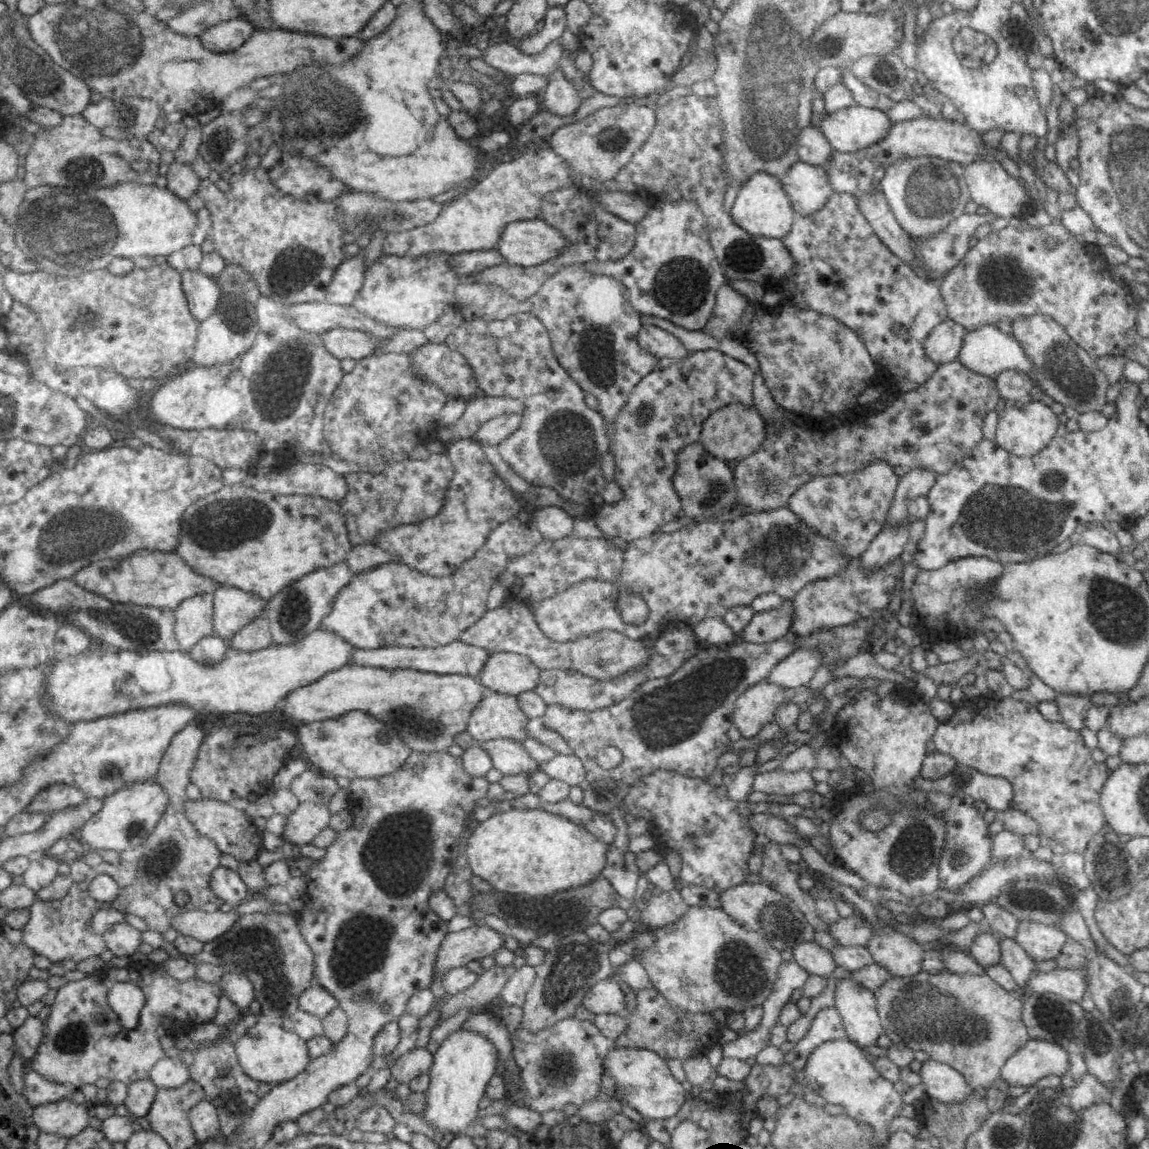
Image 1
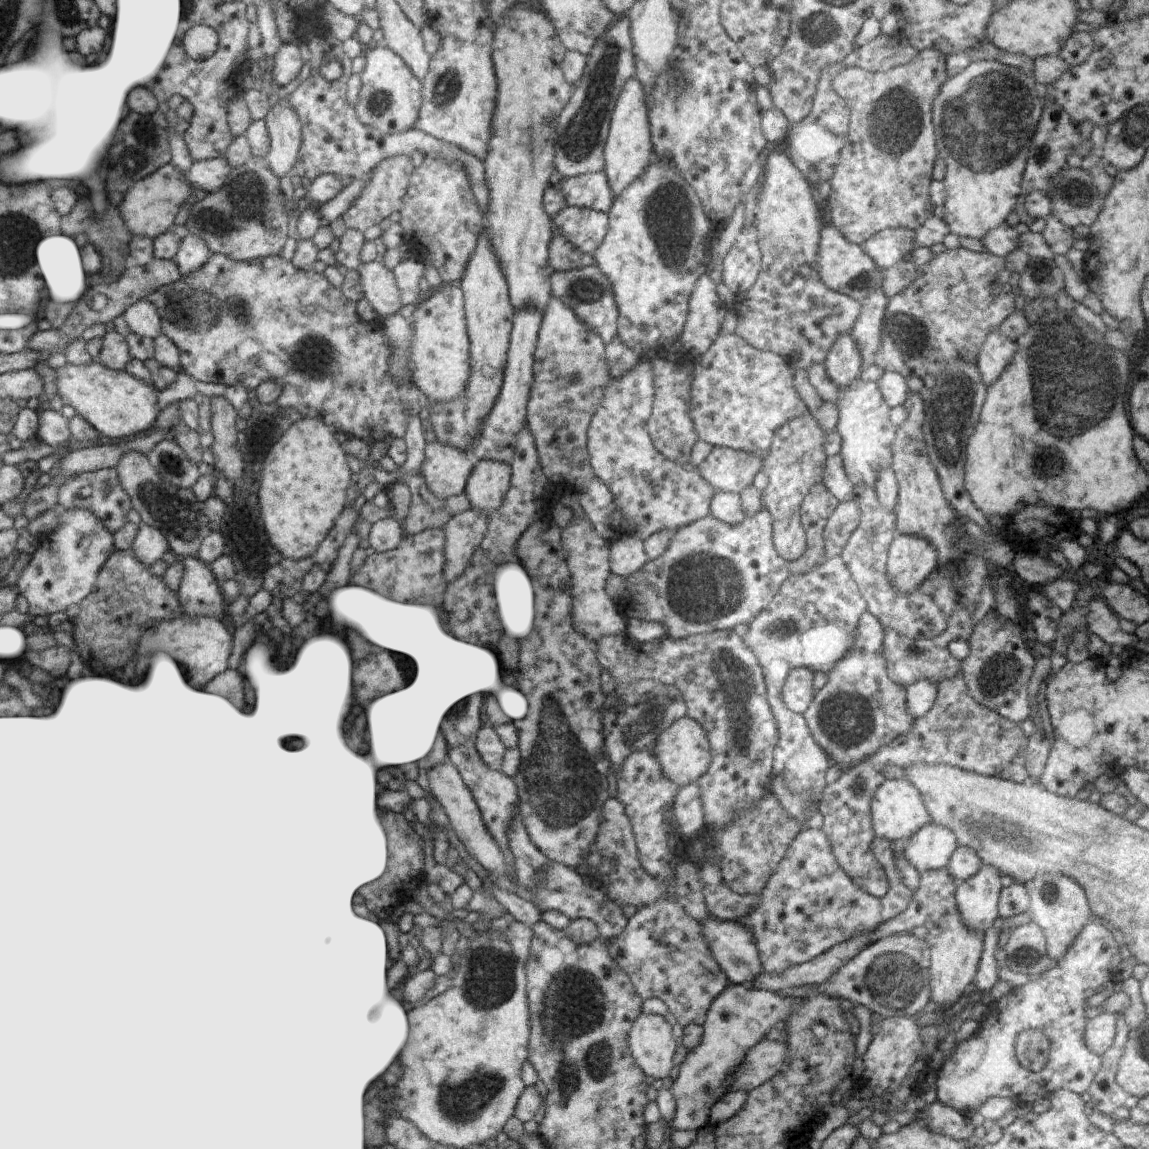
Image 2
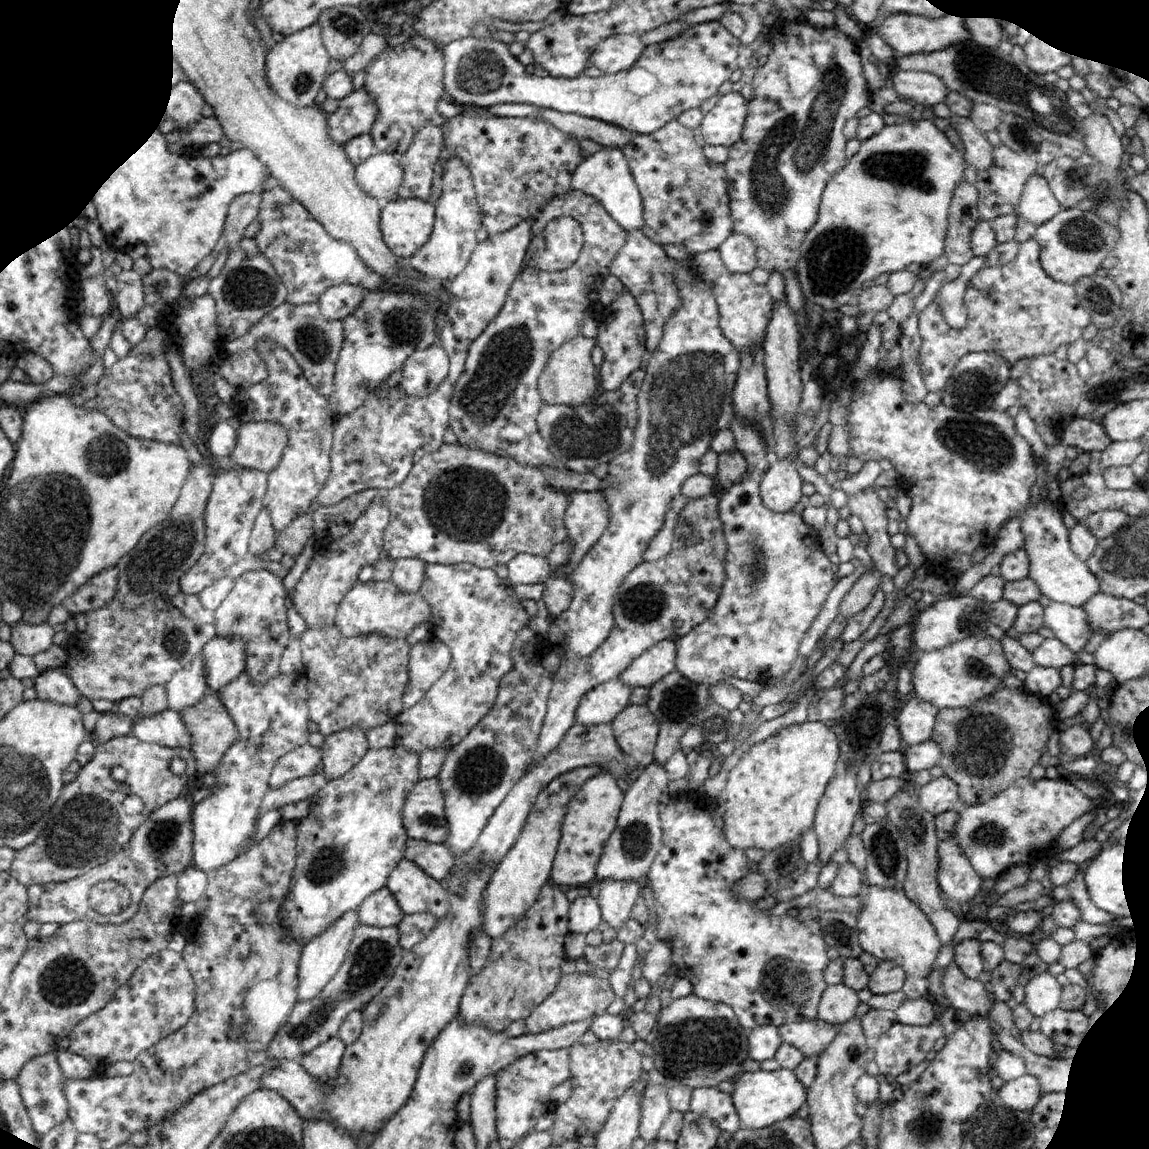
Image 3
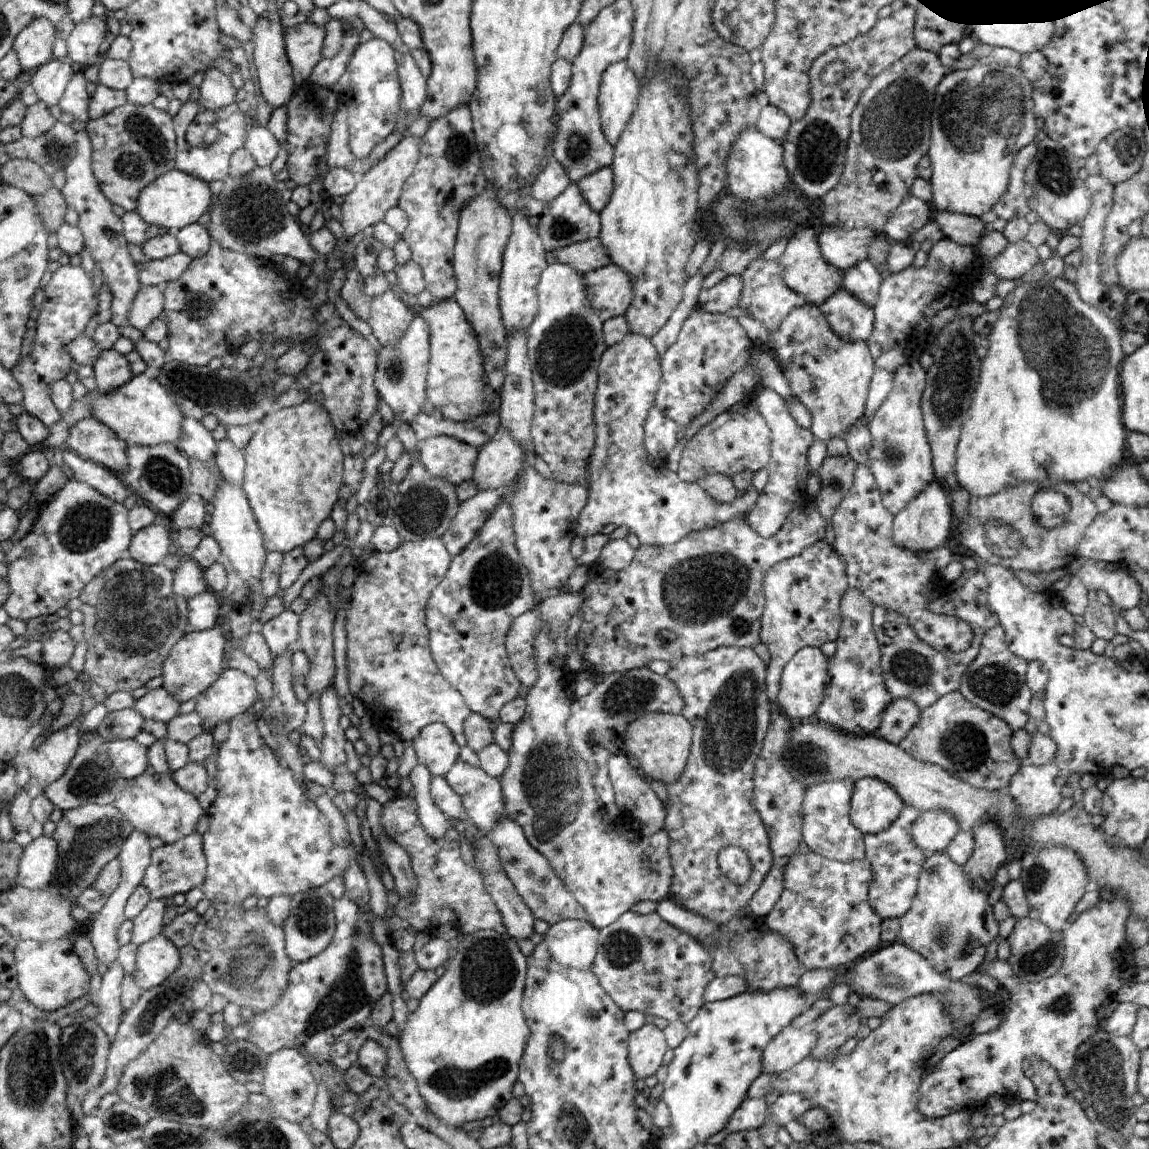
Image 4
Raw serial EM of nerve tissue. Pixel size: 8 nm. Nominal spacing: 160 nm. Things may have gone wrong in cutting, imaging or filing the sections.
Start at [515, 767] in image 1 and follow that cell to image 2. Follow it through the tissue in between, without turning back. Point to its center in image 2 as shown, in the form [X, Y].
[416, 447]

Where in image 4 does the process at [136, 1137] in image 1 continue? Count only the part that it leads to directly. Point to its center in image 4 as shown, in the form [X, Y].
[50, 82]

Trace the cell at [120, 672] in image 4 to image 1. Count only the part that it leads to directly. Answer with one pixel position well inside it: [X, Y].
[654, 1023]

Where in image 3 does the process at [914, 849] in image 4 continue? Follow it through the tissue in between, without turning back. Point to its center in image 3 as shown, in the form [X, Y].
[417, 162]

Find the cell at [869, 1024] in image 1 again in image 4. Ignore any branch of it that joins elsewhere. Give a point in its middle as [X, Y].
[154, 804]

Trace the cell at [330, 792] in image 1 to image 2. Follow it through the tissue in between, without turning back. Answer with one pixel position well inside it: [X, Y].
[408, 275]

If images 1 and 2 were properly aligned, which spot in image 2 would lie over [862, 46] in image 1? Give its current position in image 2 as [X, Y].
[1056, 935]

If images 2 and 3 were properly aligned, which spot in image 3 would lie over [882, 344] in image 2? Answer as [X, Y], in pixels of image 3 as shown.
[196, 638]

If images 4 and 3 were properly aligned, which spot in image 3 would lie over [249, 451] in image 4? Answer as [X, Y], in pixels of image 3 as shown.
[807, 834]

